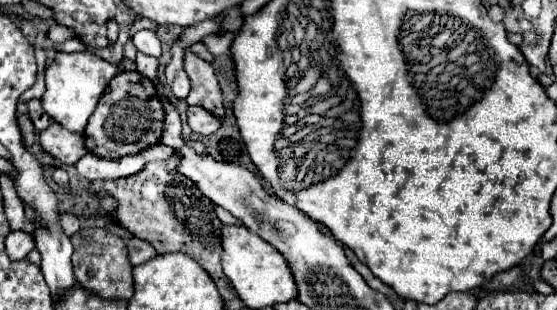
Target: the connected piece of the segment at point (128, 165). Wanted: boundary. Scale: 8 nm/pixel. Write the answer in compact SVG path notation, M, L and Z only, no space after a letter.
M85 154L81 160L77 160L75 168L77 172L87 180L119 180L137 174L145 168L143 156L125 156L119 160L105 160L95 154Z

